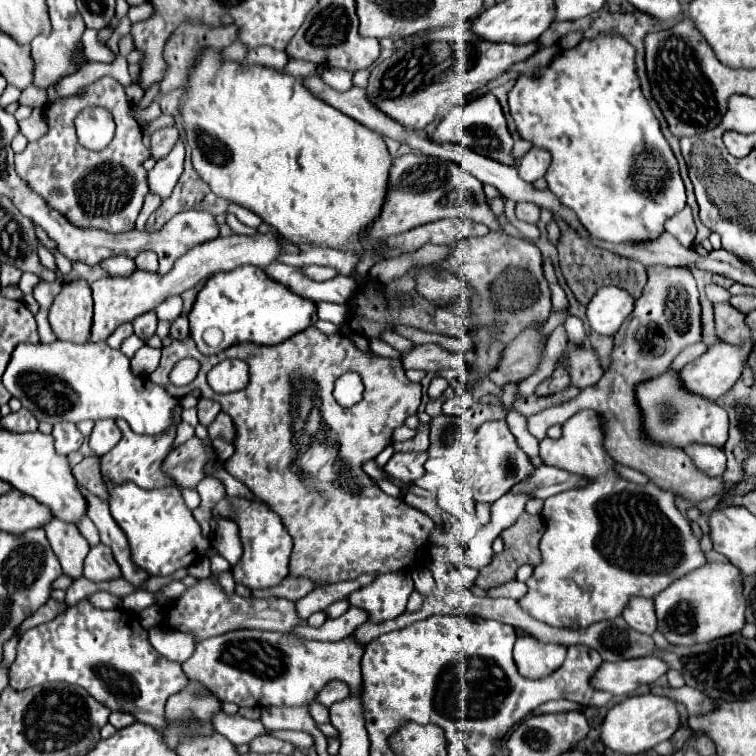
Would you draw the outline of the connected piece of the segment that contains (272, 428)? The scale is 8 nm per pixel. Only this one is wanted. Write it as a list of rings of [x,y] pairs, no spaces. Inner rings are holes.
[[[311,326],[311,328],[307,328],[307,330],[303,330],[303,332],[299,332],[299,334],[291,336],[291,338],[287,338],[285,342],[275,344],[275,346],[259,346],[259,344],[253,344],[253,342],[241,342],[241,344],[233,344],[231,348],[227,348],[225,352],[221,352],[221,354],[217,354],[217,356],[205,356],[205,354],[197,352],[193,338],[187,336],[185,340],[175,340],[169,348],[163,350],[161,362],[159,362],[157,370],[155,370],[153,374],[149,374],[149,378],[151,378],[155,384],[165,386],[167,392],[169,392],[171,396],[175,396],[175,398],[181,398],[181,396],[185,396],[185,394],[189,394],[189,392],[193,392],[193,390],[199,390],[205,398],[213,398],[215,402],[219,402],[221,408],[223,408],[223,412],[227,412],[227,414],[231,416],[231,420],[233,420],[233,424],[235,424],[235,438],[233,438],[235,452],[233,452],[233,456],[231,456],[229,460],[225,460],[225,470],[227,470],[233,478],[237,478],[239,482],[243,482],[261,502],[265,502],[273,512],[277,512],[277,514],[281,516],[281,520],[283,520],[287,532],[291,534],[291,538],[293,538],[293,542],[295,542],[295,546],[293,546],[293,556],[291,556],[291,574],[293,574],[293,576],[305,576],[305,578],[317,580],[317,582],[321,582],[321,584],[335,584],[335,582],[341,582],[341,580],[353,580],[353,578],[365,574],[365,572],[385,574],[385,572],[403,570],[403,568],[413,569],[418,565],[420,560],[424,558],[425,547],[429,544],[427,538],[429,538],[429,534],[431,534],[431,530],[433,530],[433,526],[435,526],[433,520],[431,520],[427,514],[423,514],[421,510],[407,506],[403,500],[391,498],[391,496],[387,496],[385,492],[381,492],[379,486],[375,484],[375,480],[371,480],[371,478],[363,472],[363,468],[361,468],[363,462],[374,460],[387,445],[393,442],[393,440],[391,440],[393,430],[399,428],[399,426],[403,426],[405,418],[411,416],[411,414],[415,414],[417,408],[419,408],[419,404],[421,404],[421,384],[415,384],[415,382],[409,382],[409,380],[407,380],[405,370],[403,370],[403,366],[401,366],[399,360],[389,360],[389,358],[381,358],[381,356],[365,356],[361,350],[357,350],[357,348],[351,344],[349,338],[343,338],[343,336],[327,336],[327,334],[323,334],[321,330],[317,330],[315,326]],[[183,358],[195,358],[195,360],[199,360],[201,370],[199,370],[199,376],[197,376],[191,384],[187,384],[187,386],[183,386],[183,388],[177,388],[177,386],[173,386],[173,384],[169,382],[167,376],[169,376],[171,368],[175,366],[175,362],[177,362],[177,360],[183,360]],[[225,358],[239,358],[239,360],[247,362],[247,366],[249,366],[249,384],[247,384],[243,390],[239,390],[239,392],[217,394],[217,392],[213,392],[213,390],[209,388],[206,376],[207,372],[213,368],[213,360],[225,360]],[[349,370],[355,370],[355,372],[361,374],[361,380],[363,380],[363,384],[365,384],[365,392],[363,392],[363,400],[361,400],[359,404],[355,404],[355,406],[351,406],[351,408],[343,408],[343,406],[339,406],[339,404],[333,400],[333,384],[335,384],[335,380],[337,380],[341,374],[345,374],[345,372],[349,372]]]

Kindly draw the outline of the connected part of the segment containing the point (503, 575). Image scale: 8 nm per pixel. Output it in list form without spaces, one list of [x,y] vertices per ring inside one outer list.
[[[523,514],[519,516],[519,520],[515,524],[511,524],[509,528],[505,528],[501,532],[501,538],[505,542],[505,550],[497,556],[493,556],[491,564],[485,566],[477,578],[477,586],[483,588],[483,590],[489,590],[489,588],[497,588],[497,586],[503,586],[511,580],[515,580],[515,572],[519,566],[523,564],[539,564],[541,562],[541,552],[539,552],[539,540],[545,532],[545,520],[541,516],[531,516],[531,514]]]

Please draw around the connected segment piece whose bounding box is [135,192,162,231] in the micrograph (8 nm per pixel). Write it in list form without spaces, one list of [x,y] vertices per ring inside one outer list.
[[[150,192],[145,197],[142,210],[136,220],[135,228],[139,231],[143,231],[145,224],[151,213],[155,211],[161,205],[161,198],[159,196],[151,194]]]

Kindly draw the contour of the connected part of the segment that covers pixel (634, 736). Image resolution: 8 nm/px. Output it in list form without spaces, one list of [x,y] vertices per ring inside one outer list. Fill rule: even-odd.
[[[655,694],[631,696],[631,698],[625,698],[623,702],[615,704],[607,712],[607,718],[601,726],[601,730],[603,730],[601,738],[603,738],[605,746],[609,746],[615,752],[643,754],[643,752],[649,752],[659,742],[669,740],[677,732],[679,726],[681,726],[681,718],[677,712],[677,704],[671,698],[655,696]],[[673,710],[675,710],[675,726],[673,726]]]

